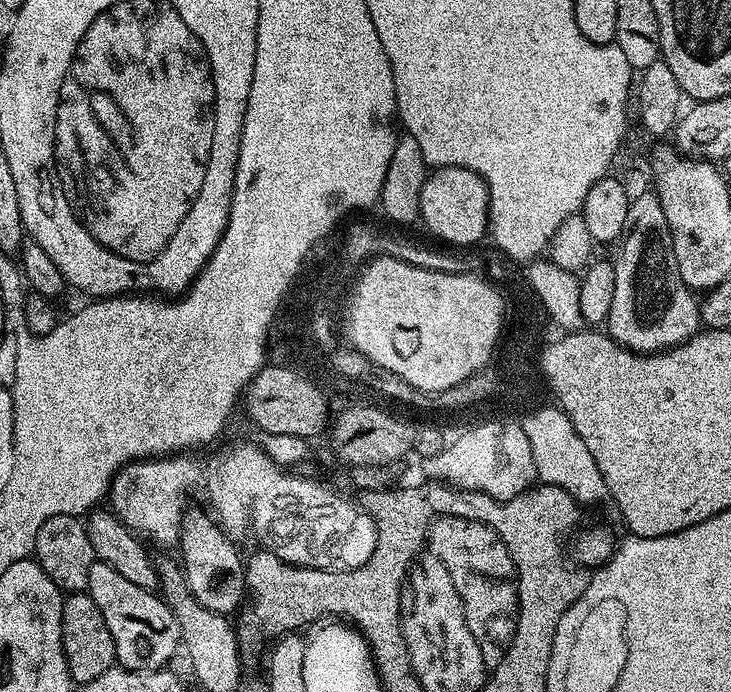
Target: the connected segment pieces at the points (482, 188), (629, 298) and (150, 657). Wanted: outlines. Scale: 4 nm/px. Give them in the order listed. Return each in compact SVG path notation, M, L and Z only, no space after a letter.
M437 168L425 179L419 219L447 245L479 245L489 231L488 187L481 176L465 168Z
M653 191L633 197L628 205L626 226L618 260L615 259L614 302L610 302L610 314L606 321L606 331L613 340L632 352L651 354L665 352L679 344L685 344L691 336L701 331L700 300L697 293L685 284L674 255L673 236L669 222L662 211L661 202Z
M99 562L90 566L90 578L86 589L89 596L102 610L110 638L114 638L116 664L130 672L159 672L172 660L176 648L181 647L180 627L170 606L156 592L142 590L109 564Z

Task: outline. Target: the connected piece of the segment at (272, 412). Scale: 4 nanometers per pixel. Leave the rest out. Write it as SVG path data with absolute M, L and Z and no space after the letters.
M288 366L278 368L261 367L246 384L246 391L242 396L242 408L248 411L248 416L256 420L261 433L270 435L298 435L313 438L326 428L324 415L328 408L324 405L324 396L315 388L308 376L302 380L292 380L288 376Z

